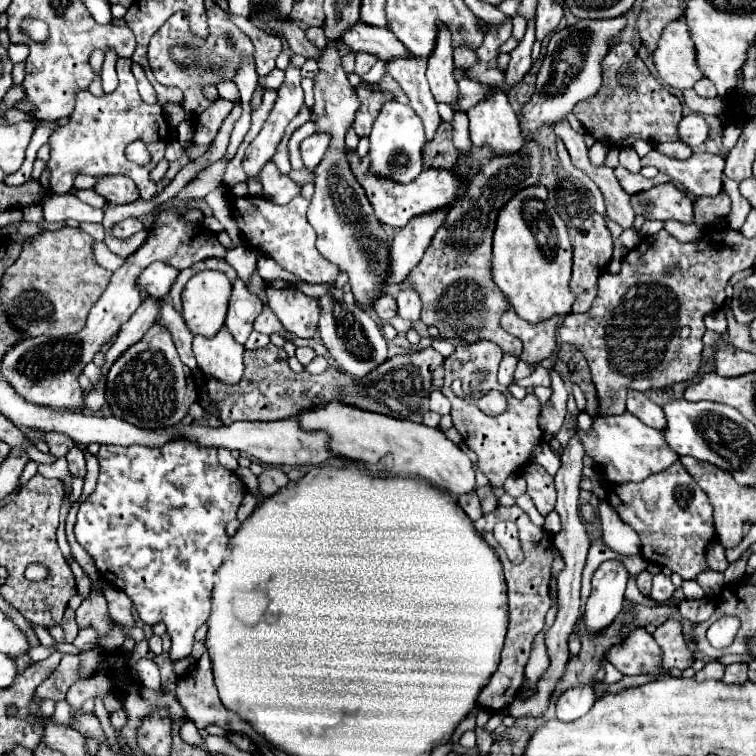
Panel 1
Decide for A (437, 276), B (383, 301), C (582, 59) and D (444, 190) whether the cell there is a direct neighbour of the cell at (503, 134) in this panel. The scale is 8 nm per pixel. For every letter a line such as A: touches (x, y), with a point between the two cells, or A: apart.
A: touches (513, 154)
B: apart
C: touches (521, 129)
D: apart

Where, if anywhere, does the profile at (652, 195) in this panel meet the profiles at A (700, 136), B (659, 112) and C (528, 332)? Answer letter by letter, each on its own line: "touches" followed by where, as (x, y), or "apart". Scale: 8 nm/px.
A: apart
B: apart
C: apart

